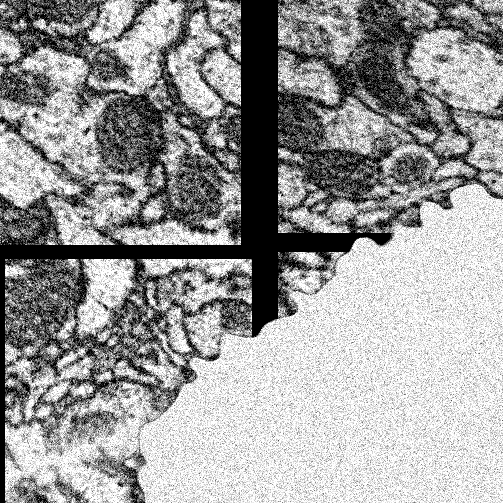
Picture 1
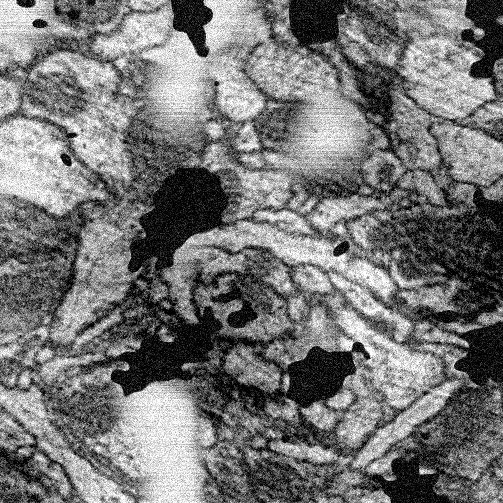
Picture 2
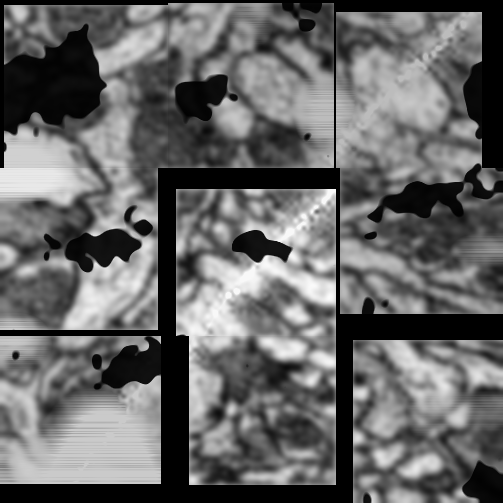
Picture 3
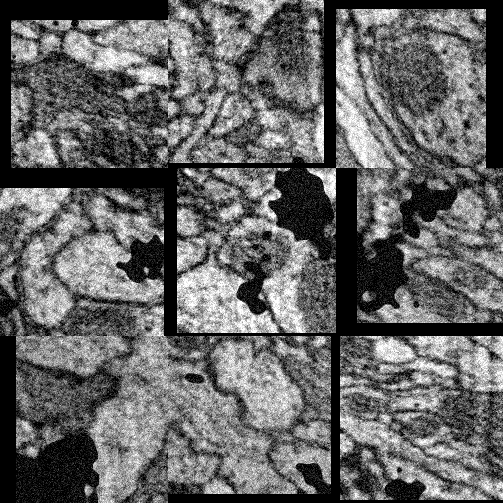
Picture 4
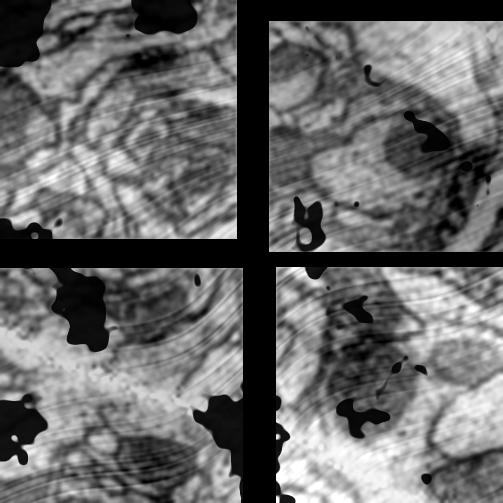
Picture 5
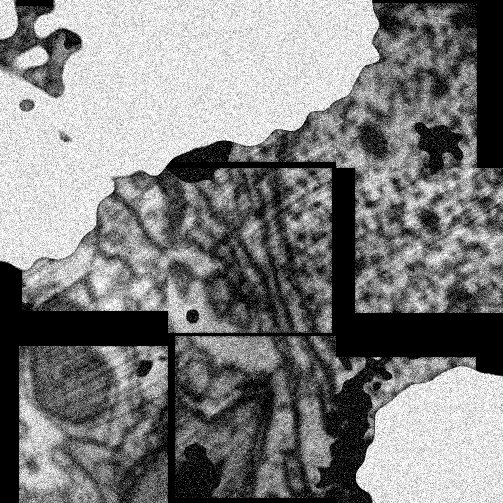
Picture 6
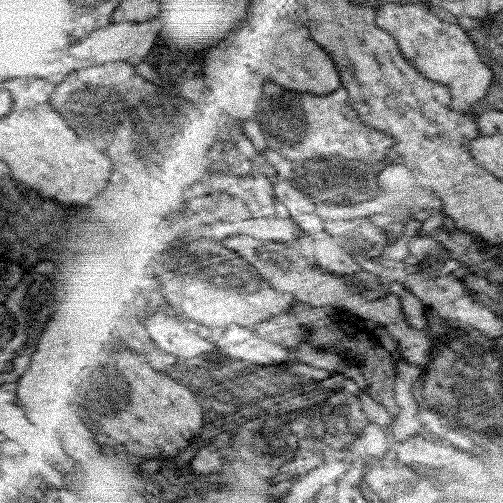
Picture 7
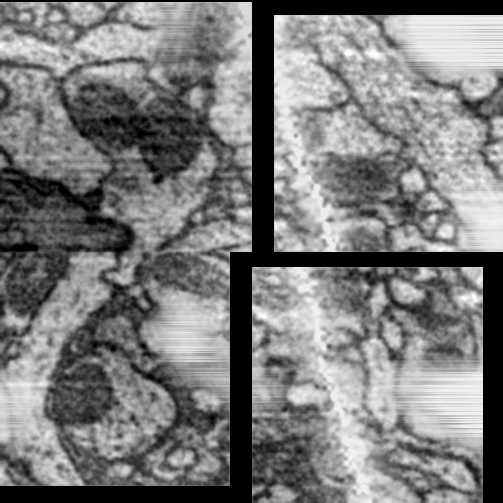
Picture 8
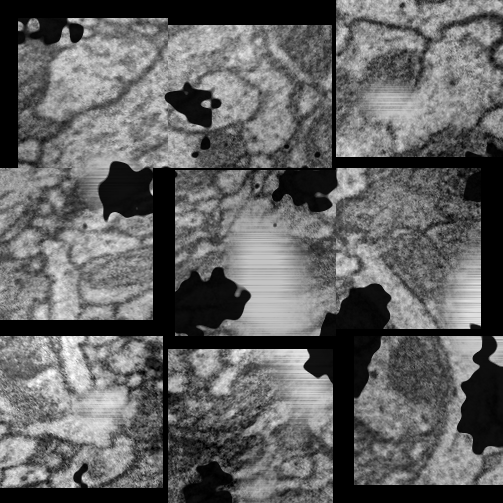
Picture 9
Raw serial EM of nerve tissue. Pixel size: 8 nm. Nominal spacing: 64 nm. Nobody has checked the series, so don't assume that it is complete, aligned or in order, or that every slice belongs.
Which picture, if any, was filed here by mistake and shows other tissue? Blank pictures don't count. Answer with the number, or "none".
6

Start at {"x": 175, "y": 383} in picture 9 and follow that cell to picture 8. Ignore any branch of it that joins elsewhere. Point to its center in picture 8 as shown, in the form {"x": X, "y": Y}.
{"x": 304, "y": 396}

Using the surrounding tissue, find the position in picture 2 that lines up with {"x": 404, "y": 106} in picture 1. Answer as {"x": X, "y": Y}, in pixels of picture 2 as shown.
{"x": 388, "y": 111}

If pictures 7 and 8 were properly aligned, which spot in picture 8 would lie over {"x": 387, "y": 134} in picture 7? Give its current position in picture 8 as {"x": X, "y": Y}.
{"x": 402, "y": 139}

